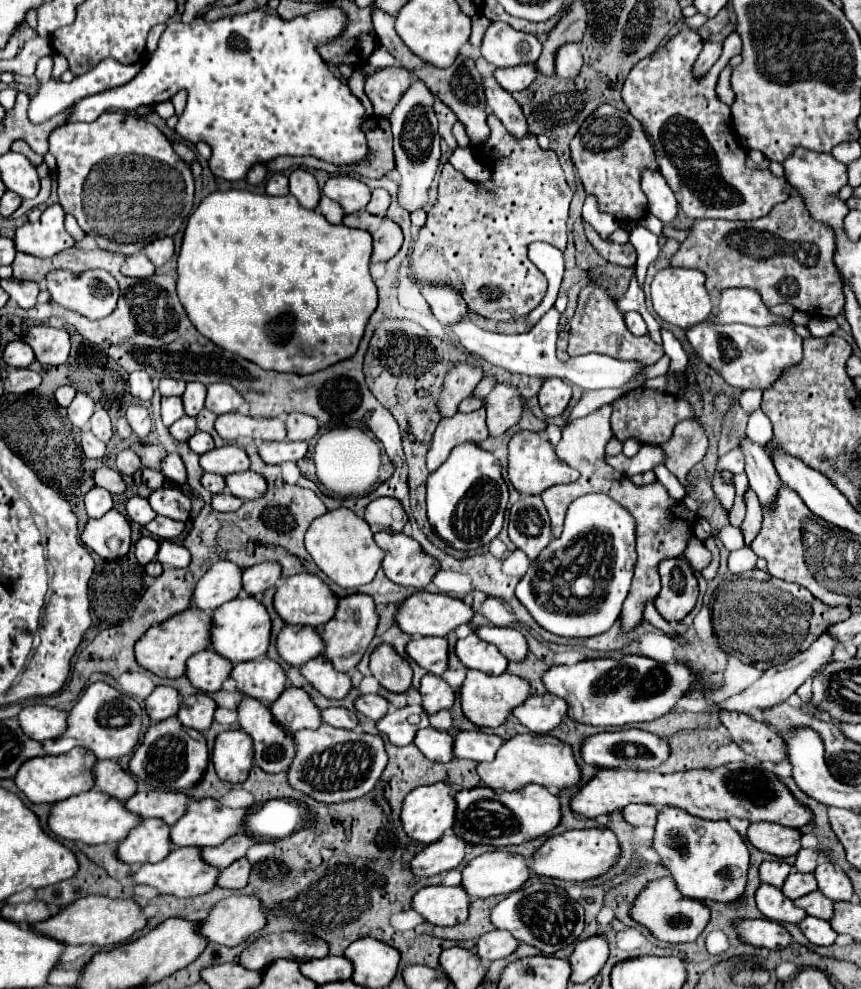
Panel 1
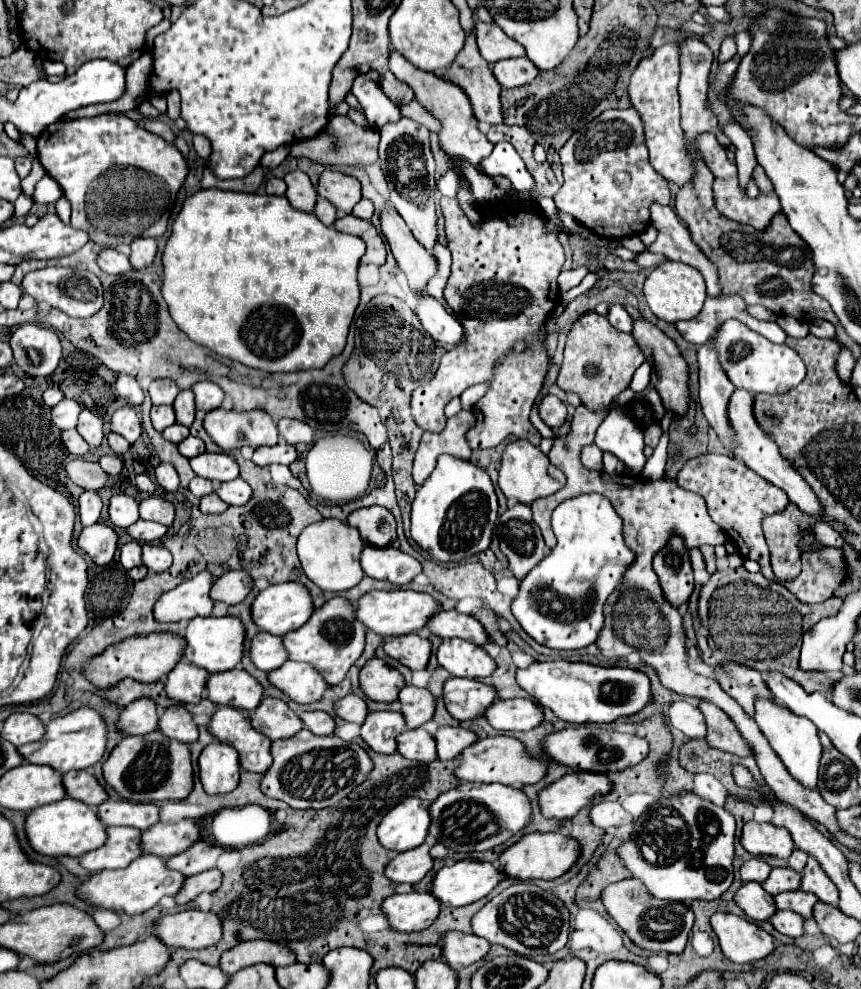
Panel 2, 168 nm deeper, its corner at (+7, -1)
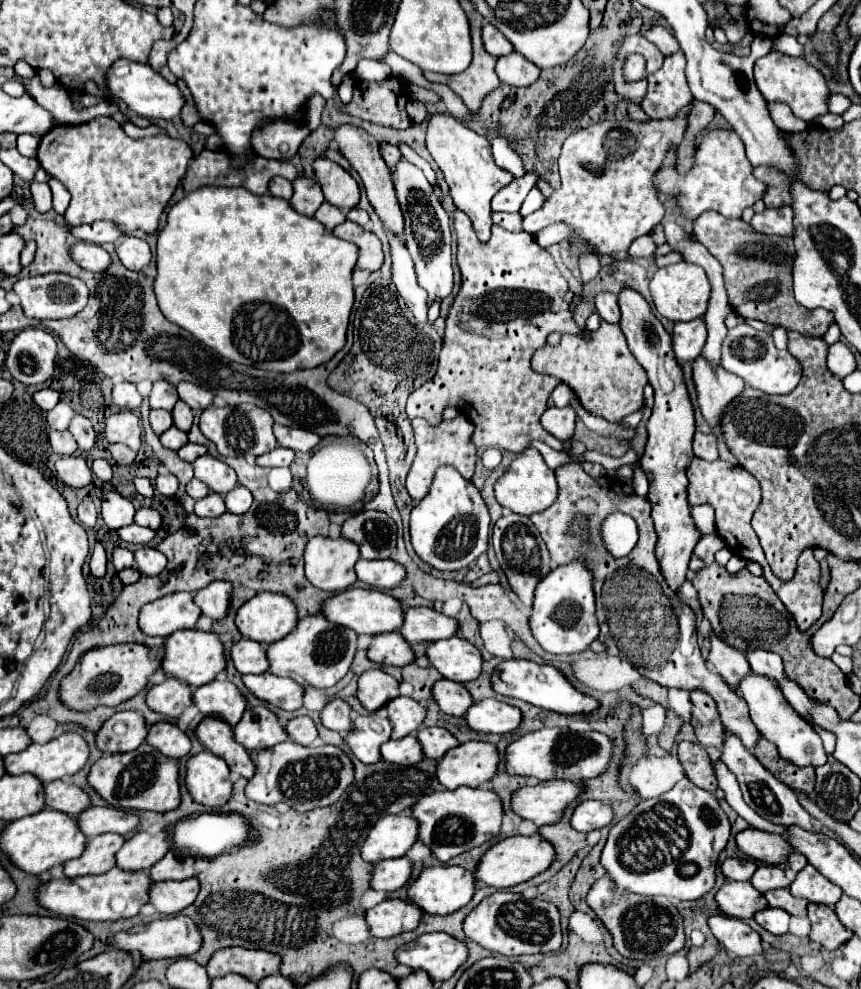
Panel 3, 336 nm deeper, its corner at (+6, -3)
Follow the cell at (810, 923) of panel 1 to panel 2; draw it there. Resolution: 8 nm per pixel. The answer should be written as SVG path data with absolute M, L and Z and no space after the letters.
M779 910L779 912L775 912L775 914L771 916L769 922L773 924L773 928L775 928L777 932L781 932L781 934L785 934L785 936L797 938L797 936L803 934L803 918L801 918L799 914L795 914L795 912L787 912L787 910L781 912L781 910Z

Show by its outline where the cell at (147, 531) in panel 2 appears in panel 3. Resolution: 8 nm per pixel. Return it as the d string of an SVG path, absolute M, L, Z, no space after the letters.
M130 524L130 526L120 528L120 530L118 530L118 536L120 536L124 542L130 542L130 544L148 544L150 540L154 540L156 530L144 528L144 526L138 526L138 524Z

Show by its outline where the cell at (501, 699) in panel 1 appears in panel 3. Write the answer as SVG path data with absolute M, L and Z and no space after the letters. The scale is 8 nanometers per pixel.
M448 678L438 680L434 684L432 692L434 692L434 698L436 698L440 710L444 710L446 714L452 714L452 716L464 716L468 712L468 708L474 704L474 700L464 684L452 682Z

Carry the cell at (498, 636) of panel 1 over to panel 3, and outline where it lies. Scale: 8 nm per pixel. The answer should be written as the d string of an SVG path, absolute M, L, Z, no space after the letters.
M406 608L404 626L400 628L400 634L410 644L418 644L452 638L458 634L458 630L458 620L444 616L442 612L436 612L432 608Z

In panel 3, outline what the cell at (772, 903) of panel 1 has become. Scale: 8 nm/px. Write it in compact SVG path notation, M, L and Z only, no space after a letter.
M726 882L716 894L716 902L726 916L740 920L754 918L756 912L768 908L764 894L760 894L752 882Z

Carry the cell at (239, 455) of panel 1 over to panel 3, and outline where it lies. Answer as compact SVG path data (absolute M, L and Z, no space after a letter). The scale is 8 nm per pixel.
M210 454L196 458L192 466L194 466L194 478L204 482L212 492L226 494L238 484L236 472L228 464Z

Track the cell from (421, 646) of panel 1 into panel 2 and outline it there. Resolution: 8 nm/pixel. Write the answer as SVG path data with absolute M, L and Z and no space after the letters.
M403 634L387 638L383 650L409 670L425 670L431 654L431 642L419 634Z

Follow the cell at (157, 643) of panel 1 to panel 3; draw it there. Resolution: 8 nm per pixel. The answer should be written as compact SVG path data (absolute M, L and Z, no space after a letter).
M120 644L92 648L80 658L74 670L60 684L60 698L72 710L92 710L96 706L118 706L120 702L136 696L148 684L148 678L160 668L162 650L152 652L140 644Z

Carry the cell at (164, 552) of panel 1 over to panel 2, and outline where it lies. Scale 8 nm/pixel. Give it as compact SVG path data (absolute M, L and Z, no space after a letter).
M143 544L143 564L149 572L163 572L171 566L171 552L163 546Z

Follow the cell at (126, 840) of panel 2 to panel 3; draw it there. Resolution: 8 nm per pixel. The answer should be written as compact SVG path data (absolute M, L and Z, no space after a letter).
M100 834L88 840L86 850L80 858L64 864L64 874L68 878L86 876L86 874L104 874L116 866L116 852L126 842L118 834Z

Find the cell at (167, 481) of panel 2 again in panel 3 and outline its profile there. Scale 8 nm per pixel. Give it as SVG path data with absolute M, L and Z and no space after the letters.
M162 470L156 478L156 490L164 496L174 496L178 490L178 478L166 470Z

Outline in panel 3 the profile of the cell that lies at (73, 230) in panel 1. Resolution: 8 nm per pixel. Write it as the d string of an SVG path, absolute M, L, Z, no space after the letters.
M50 178L48 180L50 188L52 188L52 196L54 196L54 210L64 216L66 208L68 208L68 202L70 202L70 192L56 180L56 178Z

